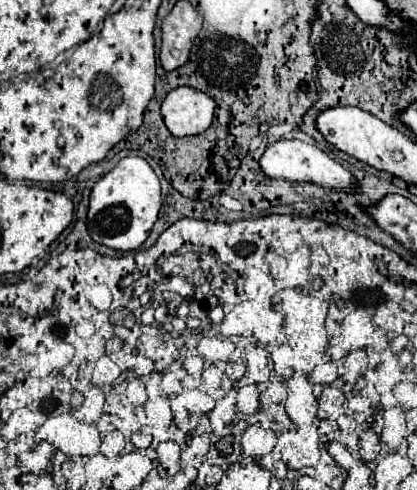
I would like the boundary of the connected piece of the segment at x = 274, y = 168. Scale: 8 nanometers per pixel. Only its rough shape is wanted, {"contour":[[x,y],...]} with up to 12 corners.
{"contour":[[301,140],[267,144],[269,178],[353,190],[357,180],[323,150]]}

